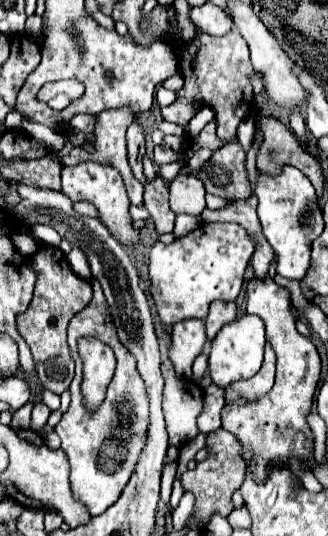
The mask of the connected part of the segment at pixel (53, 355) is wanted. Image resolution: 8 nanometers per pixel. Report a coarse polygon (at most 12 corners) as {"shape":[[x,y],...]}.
{"shape":[[38,246],[16,318],[48,390],[74,378],[66,326],[92,298],[60,248]]}

